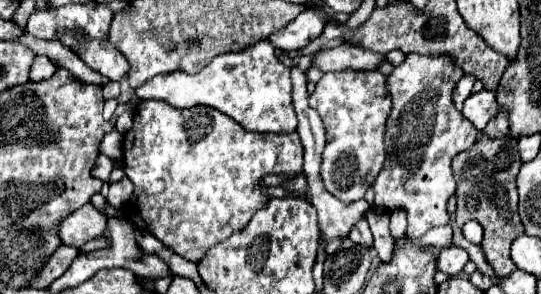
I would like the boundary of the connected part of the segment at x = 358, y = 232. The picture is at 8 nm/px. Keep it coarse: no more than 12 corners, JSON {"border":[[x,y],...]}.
{"border":[[366,219],[354,225],[350,239],[372,249],[374,237]]}

